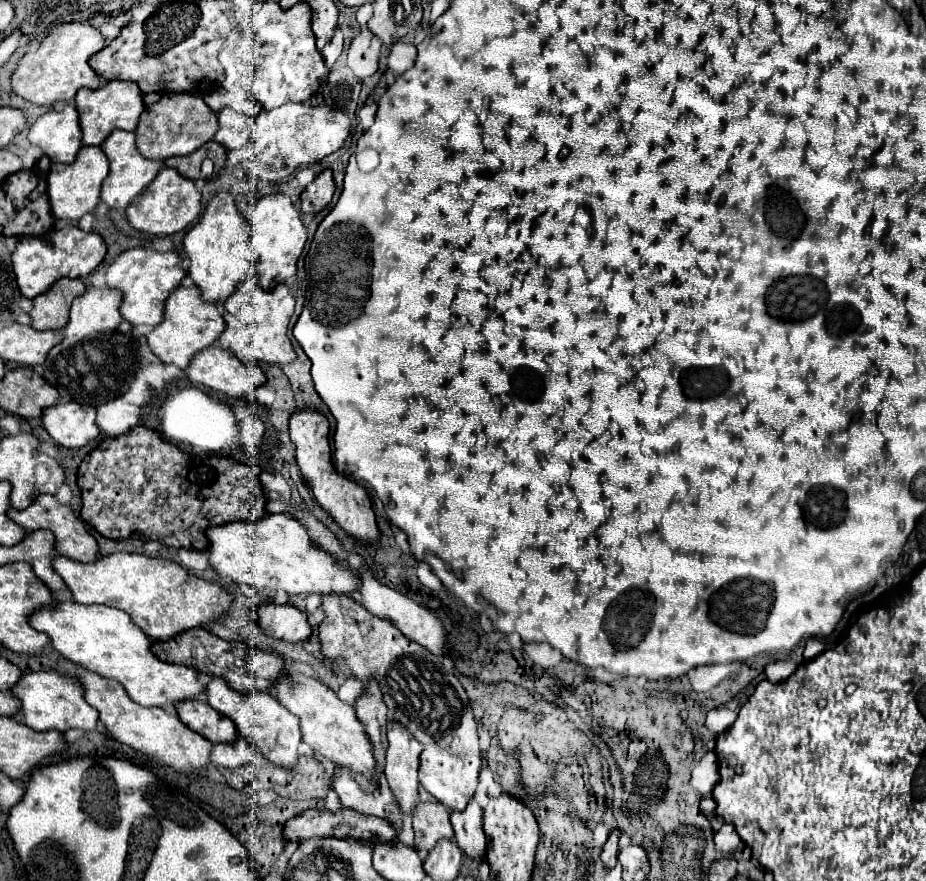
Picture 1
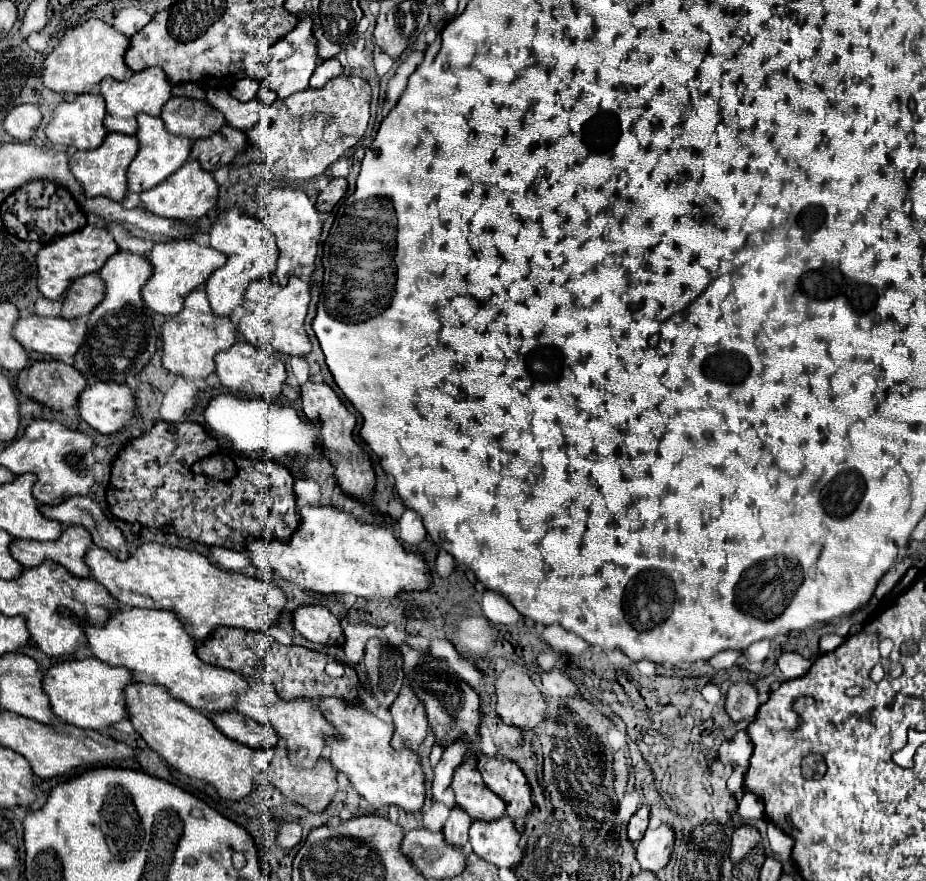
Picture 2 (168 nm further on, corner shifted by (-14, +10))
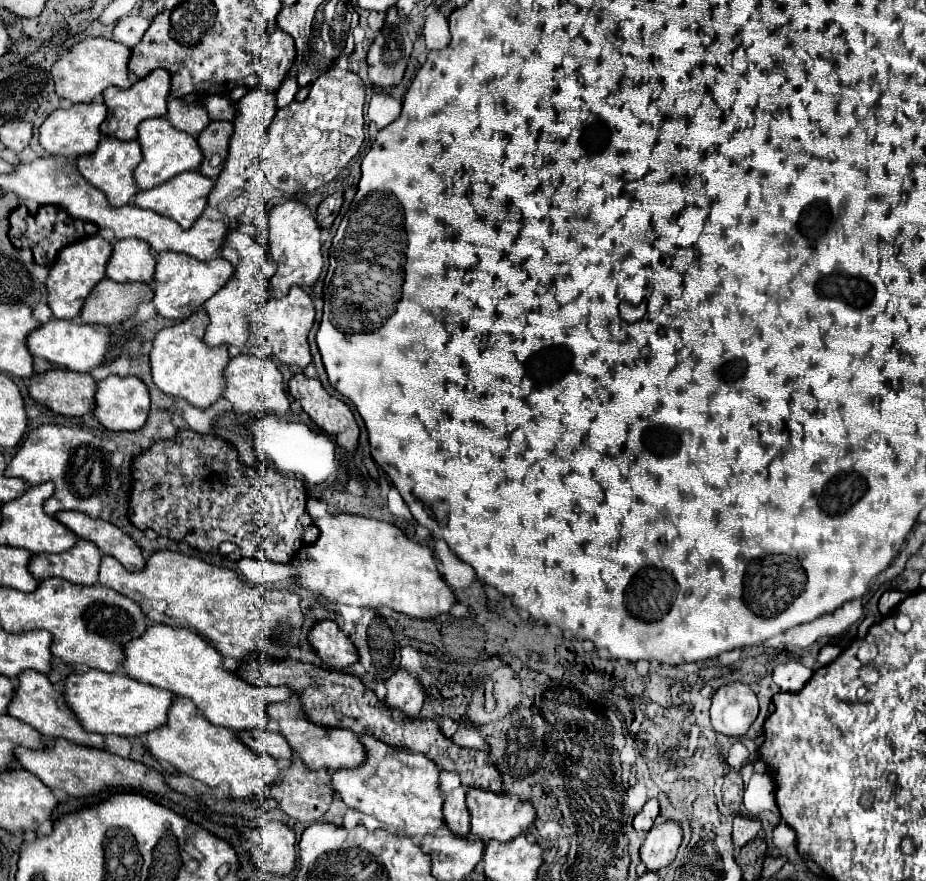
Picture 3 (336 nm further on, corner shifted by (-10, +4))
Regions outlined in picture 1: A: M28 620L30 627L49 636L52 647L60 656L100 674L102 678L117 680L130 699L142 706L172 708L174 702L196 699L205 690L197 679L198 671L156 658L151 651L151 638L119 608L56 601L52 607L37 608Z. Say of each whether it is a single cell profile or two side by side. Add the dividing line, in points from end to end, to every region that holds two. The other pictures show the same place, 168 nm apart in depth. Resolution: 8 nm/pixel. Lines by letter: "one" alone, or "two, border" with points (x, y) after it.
A: one

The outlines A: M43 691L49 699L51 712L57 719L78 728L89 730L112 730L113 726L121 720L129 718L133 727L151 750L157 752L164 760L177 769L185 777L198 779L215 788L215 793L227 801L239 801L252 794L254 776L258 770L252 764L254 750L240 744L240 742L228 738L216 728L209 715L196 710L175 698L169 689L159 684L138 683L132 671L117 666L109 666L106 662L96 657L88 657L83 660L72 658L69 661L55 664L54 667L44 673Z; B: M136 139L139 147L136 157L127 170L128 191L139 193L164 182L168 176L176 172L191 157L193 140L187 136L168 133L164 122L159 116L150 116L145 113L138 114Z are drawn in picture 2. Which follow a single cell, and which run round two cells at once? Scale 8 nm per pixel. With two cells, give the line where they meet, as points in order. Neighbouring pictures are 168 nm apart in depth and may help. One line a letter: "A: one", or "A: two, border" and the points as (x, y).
A: two, border (137, 683), (130, 683), (124, 690), (129, 717)
B: one

